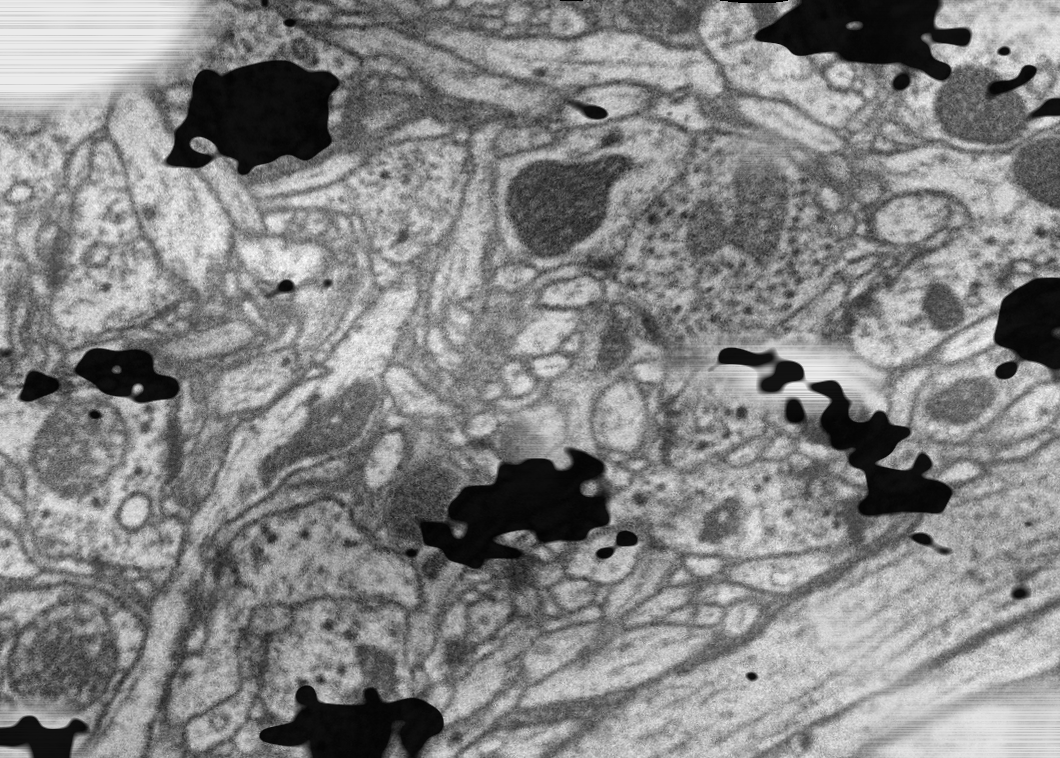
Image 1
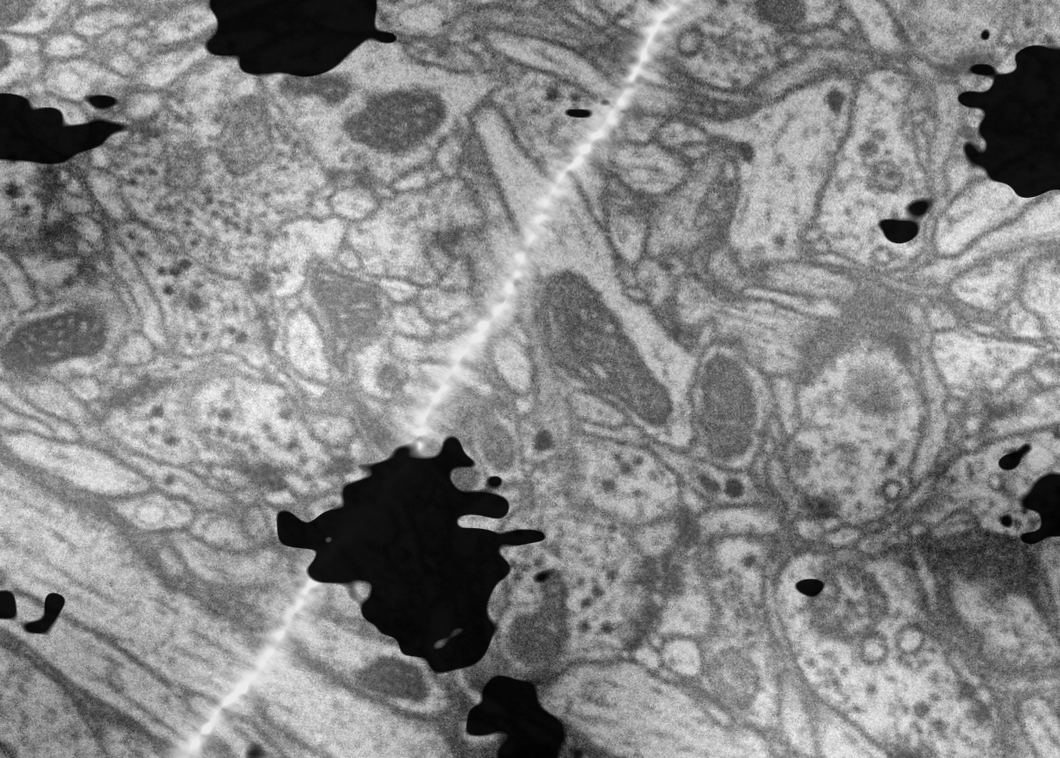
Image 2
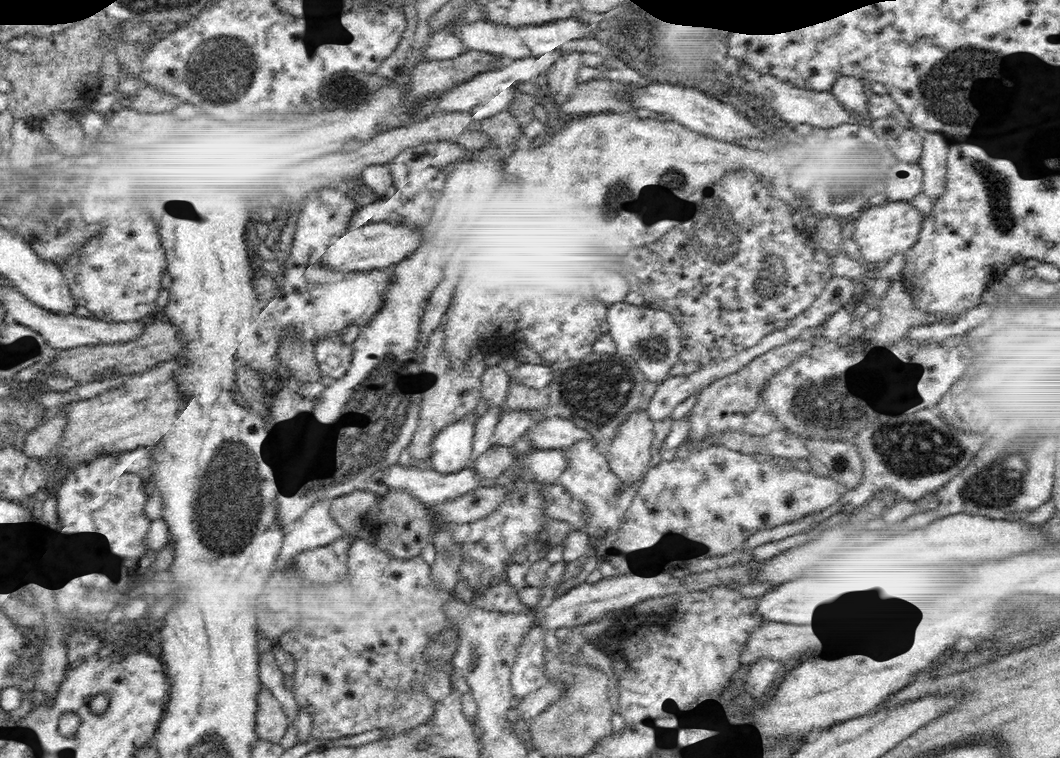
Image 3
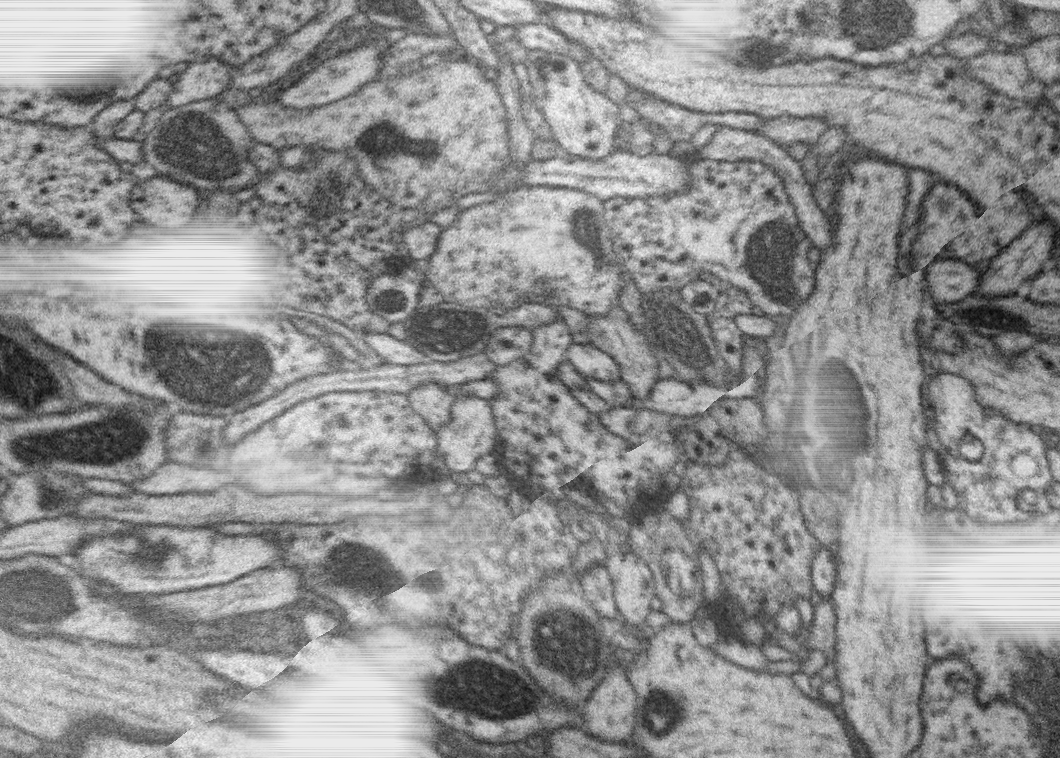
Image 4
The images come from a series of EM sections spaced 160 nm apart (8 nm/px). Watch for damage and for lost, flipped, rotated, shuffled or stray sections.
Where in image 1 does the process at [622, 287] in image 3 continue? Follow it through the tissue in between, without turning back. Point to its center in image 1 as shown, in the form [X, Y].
[581, 292]

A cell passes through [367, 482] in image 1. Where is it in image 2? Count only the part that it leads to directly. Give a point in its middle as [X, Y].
[512, 362]

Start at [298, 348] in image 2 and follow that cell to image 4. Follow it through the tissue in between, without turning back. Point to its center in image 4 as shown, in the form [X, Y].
[432, 402]

